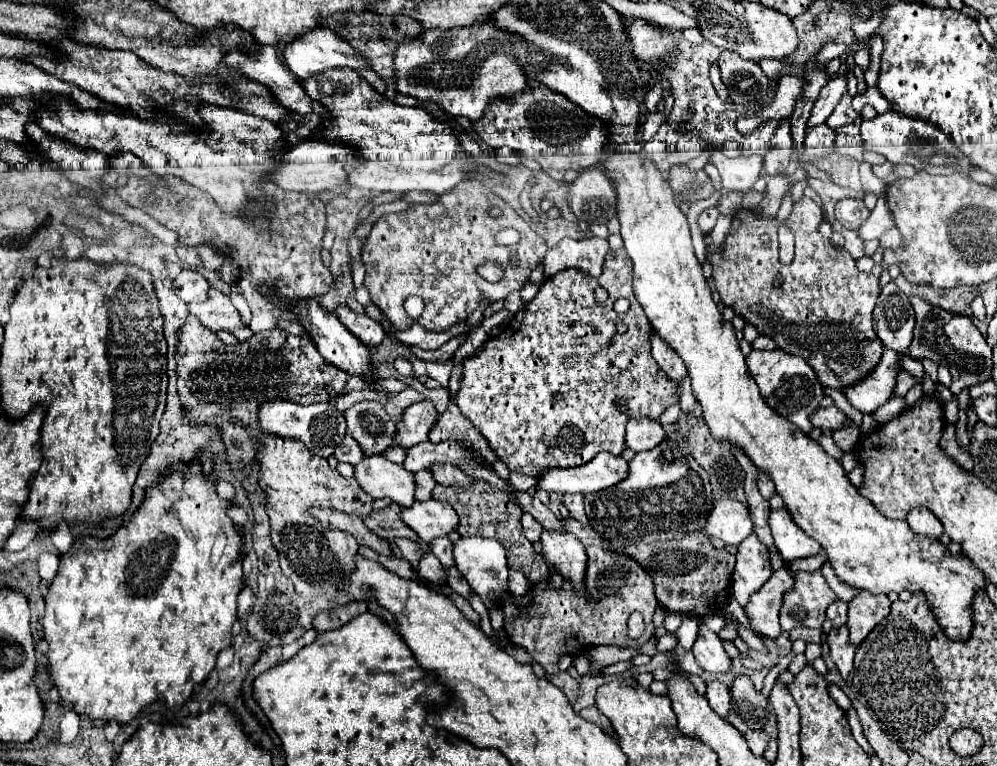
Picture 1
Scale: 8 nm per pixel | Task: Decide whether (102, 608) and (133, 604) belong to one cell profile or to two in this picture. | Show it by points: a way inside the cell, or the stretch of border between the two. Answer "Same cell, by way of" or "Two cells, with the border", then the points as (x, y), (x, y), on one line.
Same cell, by way of (117, 605)

